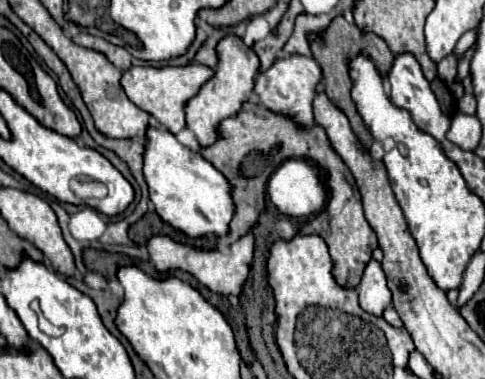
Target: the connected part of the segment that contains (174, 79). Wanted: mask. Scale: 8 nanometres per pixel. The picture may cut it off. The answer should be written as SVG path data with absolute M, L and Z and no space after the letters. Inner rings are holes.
M188 63L188 65L166 65L166 67L130 67L124 71L120 83L128 95L128 99L146 111L154 121L158 121L162 127L166 127L172 133L178 133L184 129L184 103L196 95L196 89L204 81L212 77L212 69L198 65L198 63Z

